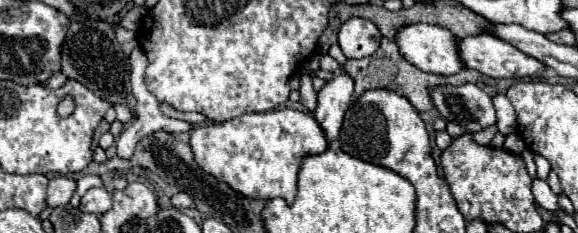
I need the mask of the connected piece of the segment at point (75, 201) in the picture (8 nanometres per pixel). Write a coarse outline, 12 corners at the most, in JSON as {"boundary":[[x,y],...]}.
{"boundary":[[87,175],[77,181],[70,201],[74,208],[89,188],[104,186],[100,176]]}

